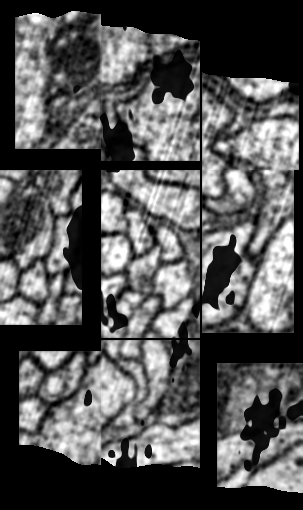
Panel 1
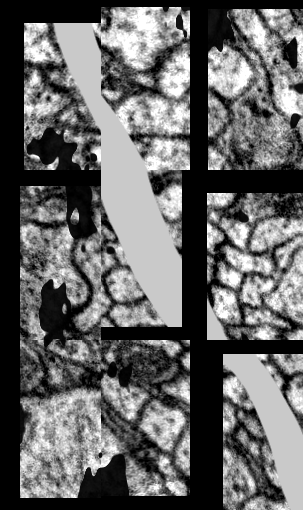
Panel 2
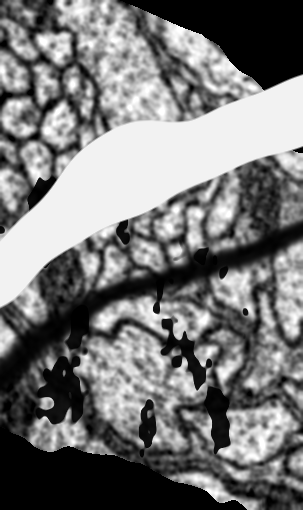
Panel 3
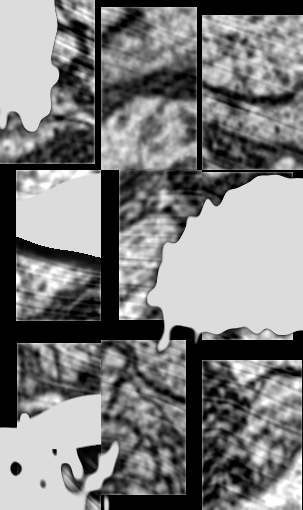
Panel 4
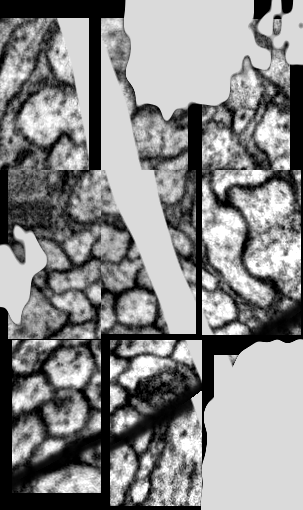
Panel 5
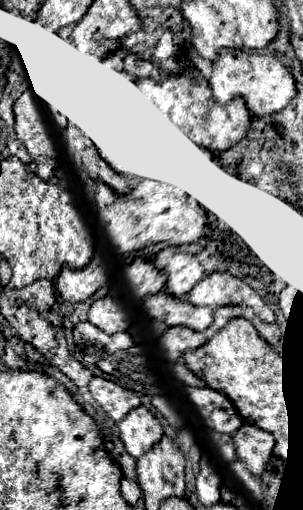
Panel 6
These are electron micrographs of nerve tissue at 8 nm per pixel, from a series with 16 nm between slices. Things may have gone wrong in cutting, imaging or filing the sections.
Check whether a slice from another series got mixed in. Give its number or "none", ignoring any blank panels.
4

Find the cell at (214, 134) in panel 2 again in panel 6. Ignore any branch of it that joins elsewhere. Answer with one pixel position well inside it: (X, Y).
(186, 101)

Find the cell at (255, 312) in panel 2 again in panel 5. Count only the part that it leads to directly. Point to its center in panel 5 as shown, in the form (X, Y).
(87, 332)

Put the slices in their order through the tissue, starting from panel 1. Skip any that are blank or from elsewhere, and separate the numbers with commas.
1, 3, 6, 5, 2

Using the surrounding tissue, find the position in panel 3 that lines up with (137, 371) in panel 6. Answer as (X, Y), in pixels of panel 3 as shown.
(63, 283)

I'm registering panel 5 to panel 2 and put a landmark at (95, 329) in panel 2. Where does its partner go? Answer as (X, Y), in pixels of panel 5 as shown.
(250, 304)

